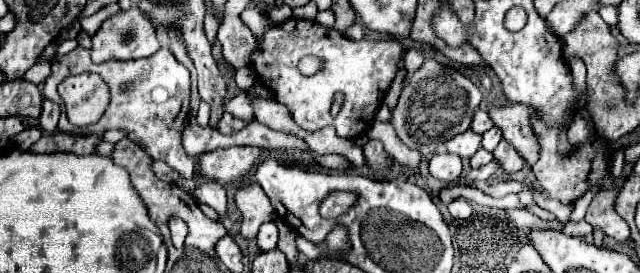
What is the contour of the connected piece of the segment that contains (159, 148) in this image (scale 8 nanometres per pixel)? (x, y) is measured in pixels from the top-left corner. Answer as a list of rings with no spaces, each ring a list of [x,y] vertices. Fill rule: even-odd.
[[[76,48],[66,56],[54,56],[52,58],[52,74],[44,82],[44,96],[48,100],[56,102],[56,86],[72,74],[80,72],[96,72],[106,80],[110,86],[110,106],[108,112],[102,114],[102,118],[92,124],[92,126],[58,126],[62,132],[72,132],[72,134],[102,134],[112,128],[124,128],[128,132],[130,140],[138,140],[144,144],[144,150],[154,158],[162,160],[168,166],[172,166],[176,172],[180,172],[182,178],[192,178],[196,172],[196,162],[190,158],[182,144],[180,144],[180,132],[188,116],[188,98],[190,98],[190,72],[174,58],[174,54],[168,48],[160,48],[156,54],[140,60],[130,60],[130,62],[104,62],[104,64],[94,64],[90,60],[90,50]]]

